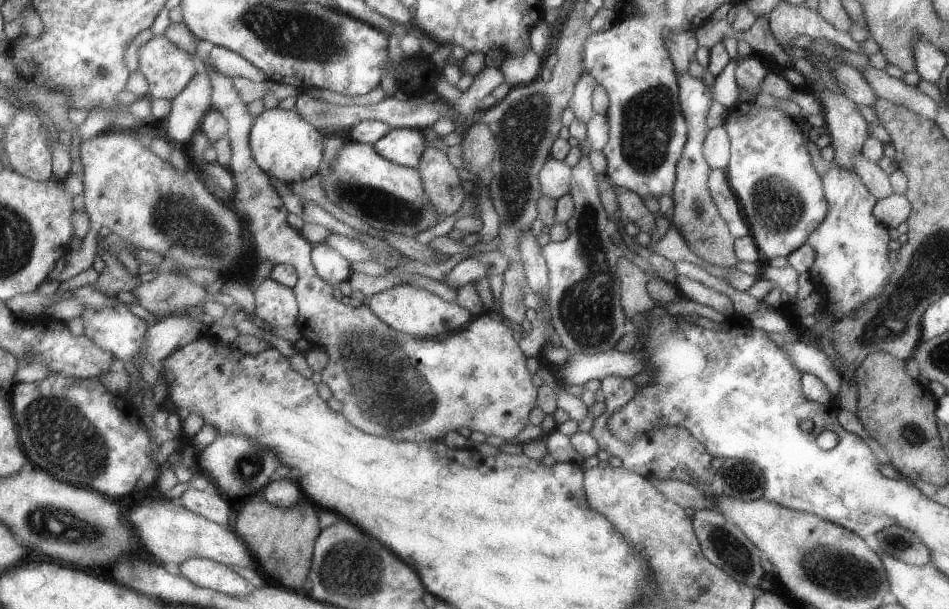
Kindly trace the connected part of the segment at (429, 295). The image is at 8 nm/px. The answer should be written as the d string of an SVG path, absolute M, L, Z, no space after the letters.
M411 284L398 285L367 298L366 304L391 328L415 338L445 339L475 320L475 315L458 303L446 301L432 291Z

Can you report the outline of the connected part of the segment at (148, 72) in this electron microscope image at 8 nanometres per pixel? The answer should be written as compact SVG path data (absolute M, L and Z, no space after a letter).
M166 35L155 36L153 40L149 40L144 46L141 46L139 54L139 70L148 82L148 97L150 98L173 101L187 88L187 84L200 69L198 59L179 49L179 46L175 46Z

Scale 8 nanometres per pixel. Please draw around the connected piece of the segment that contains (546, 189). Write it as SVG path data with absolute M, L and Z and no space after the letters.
M550 159L539 174L543 195L559 200L570 194L571 178L573 178L573 170L567 162Z

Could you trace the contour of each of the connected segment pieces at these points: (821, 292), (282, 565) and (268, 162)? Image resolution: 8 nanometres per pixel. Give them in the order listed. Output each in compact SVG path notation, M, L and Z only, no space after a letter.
M833 160L827 170L820 175L823 196L827 202L827 214L819 227L807 238L807 244L815 253L815 260L809 268L809 280L814 292L820 297L820 306L815 311L815 321L821 320L823 311L831 310L833 320L847 316L847 312L857 310L863 302L877 298L889 282L893 265L887 260L889 236L887 229L871 213L875 199L861 178L853 170L839 168Z
M260 494L241 500L241 505L236 518L236 533L250 548L259 566L276 584L293 591L303 590L307 578L310 578L315 544L322 534L319 507L307 502L306 494L295 506L270 504Z
M295 108L266 109L256 118L251 130L251 148L259 167L270 176L285 184L308 180L319 173L324 162L326 136L311 122L307 122Z

